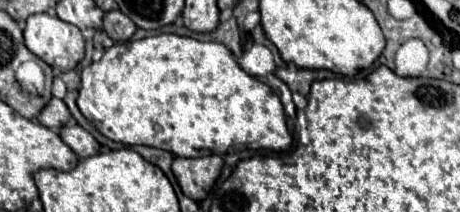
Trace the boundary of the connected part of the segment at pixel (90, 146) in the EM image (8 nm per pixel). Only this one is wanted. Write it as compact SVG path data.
M80 125L62 127L60 137L80 159L92 157L92 155L96 155L100 151L100 143L86 129L82 129Z

